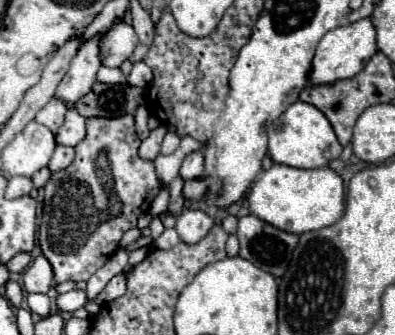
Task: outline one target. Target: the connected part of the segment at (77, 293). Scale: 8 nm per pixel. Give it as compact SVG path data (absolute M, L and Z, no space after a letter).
M70 290L66 294L58 294L56 298L56 308L60 312L76 312L86 304L86 292L82 290Z

